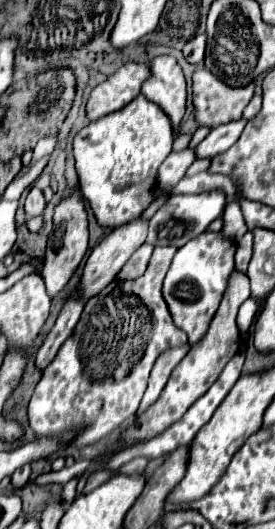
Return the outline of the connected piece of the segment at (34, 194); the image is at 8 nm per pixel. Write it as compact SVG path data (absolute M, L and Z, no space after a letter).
M30 188L28 196L26 196L26 216L42 216L44 208L46 208L46 200L44 200L44 194L40 188Z

